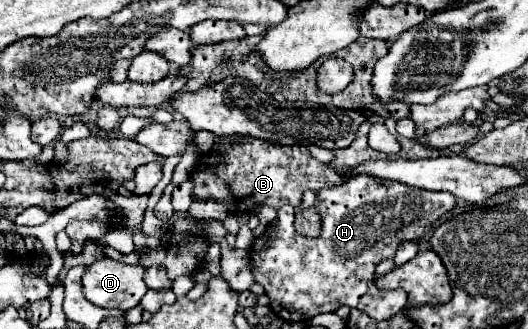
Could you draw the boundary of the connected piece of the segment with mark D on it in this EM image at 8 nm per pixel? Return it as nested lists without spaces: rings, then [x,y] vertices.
[[[113,259],[95,261],[83,273],[85,299],[105,309],[133,309],[147,293],[141,265],[125,265]]]

